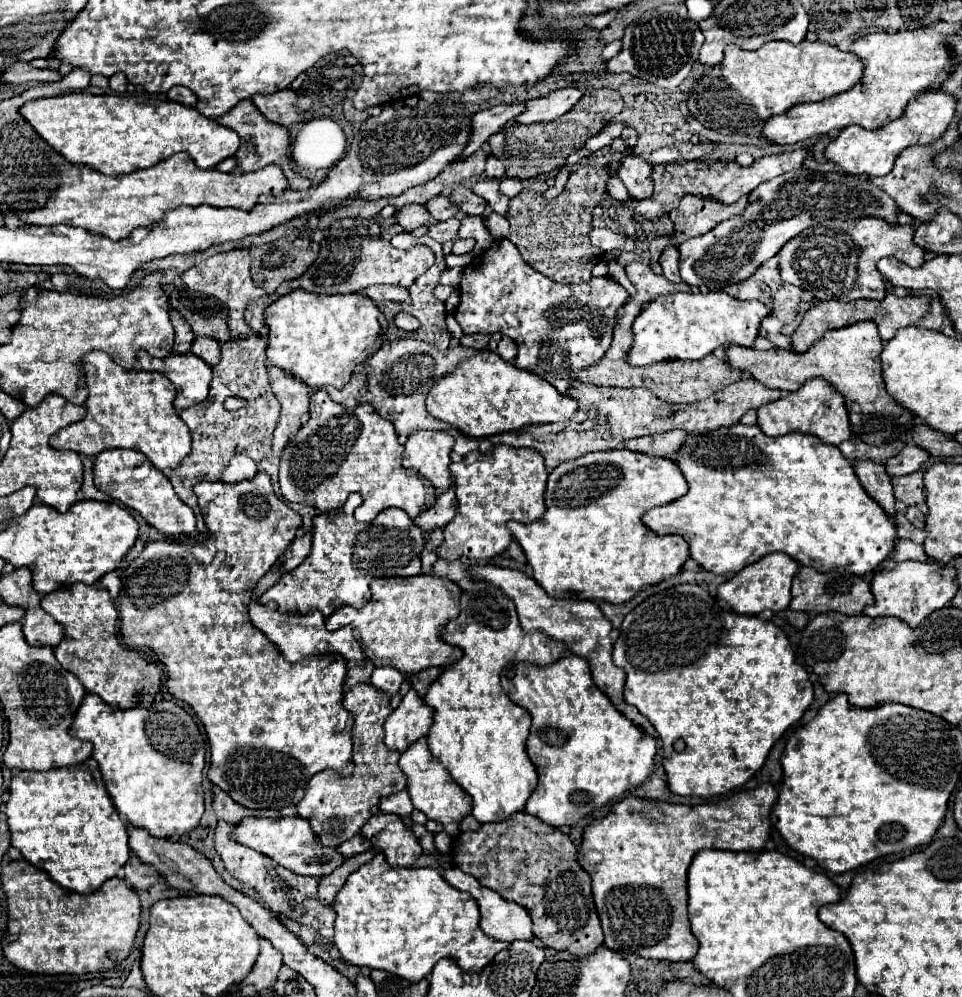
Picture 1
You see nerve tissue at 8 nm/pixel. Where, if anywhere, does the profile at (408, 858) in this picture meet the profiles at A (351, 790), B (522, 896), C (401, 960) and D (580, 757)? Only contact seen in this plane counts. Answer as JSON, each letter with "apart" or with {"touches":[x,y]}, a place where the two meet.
{"A":{"touches":[368,819]},"B":"apart","C":{"touches":[389,864]},"D":"apart"}

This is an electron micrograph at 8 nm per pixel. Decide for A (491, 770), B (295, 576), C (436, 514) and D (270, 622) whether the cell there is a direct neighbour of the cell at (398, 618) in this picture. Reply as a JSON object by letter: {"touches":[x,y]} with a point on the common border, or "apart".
{"A":{"touches":[450,643]},"B":{"touches":[370,591]},"C":"apart","D":{"touches":[352,632]}}

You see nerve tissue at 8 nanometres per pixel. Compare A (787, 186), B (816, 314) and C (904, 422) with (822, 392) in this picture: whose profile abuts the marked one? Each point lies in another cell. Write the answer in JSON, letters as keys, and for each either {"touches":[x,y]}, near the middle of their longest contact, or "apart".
{"A":"apart","B":"apart","C":{"touches":[836,390]}}

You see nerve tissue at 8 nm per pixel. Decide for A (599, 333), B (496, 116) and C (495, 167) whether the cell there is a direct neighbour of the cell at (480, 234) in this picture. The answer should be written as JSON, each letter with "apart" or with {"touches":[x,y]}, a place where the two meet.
{"A":{"touches":[485,250]},"B":"apart","C":"apart"}

